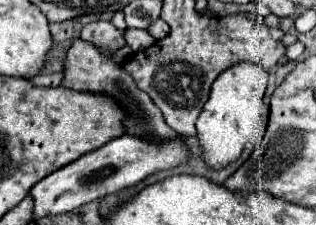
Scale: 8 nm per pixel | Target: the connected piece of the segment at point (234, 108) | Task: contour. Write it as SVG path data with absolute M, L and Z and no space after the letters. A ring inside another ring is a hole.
M239 62L237 66L225 70L215 82L209 100L203 106L203 112L197 120L197 140L201 146L201 158L211 170L221 170L227 164L235 162L245 144L251 140L259 126L267 124L265 108L265 90L267 90L267 72L257 64Z

